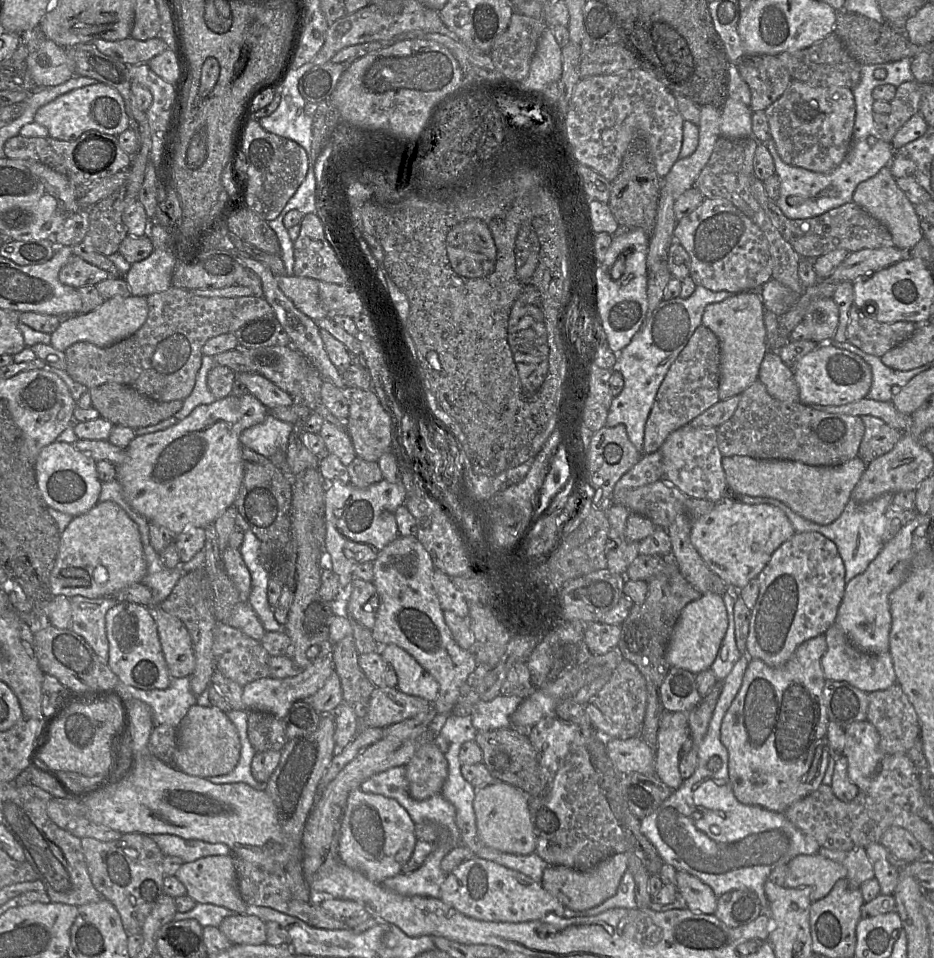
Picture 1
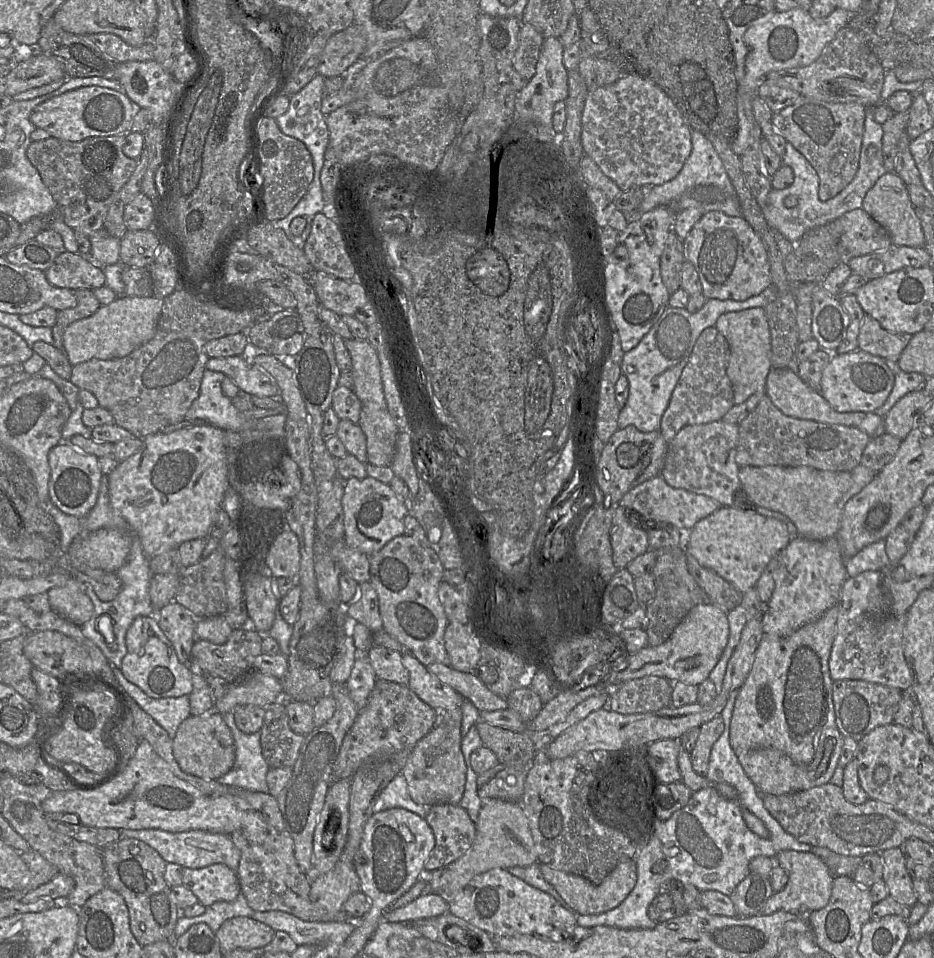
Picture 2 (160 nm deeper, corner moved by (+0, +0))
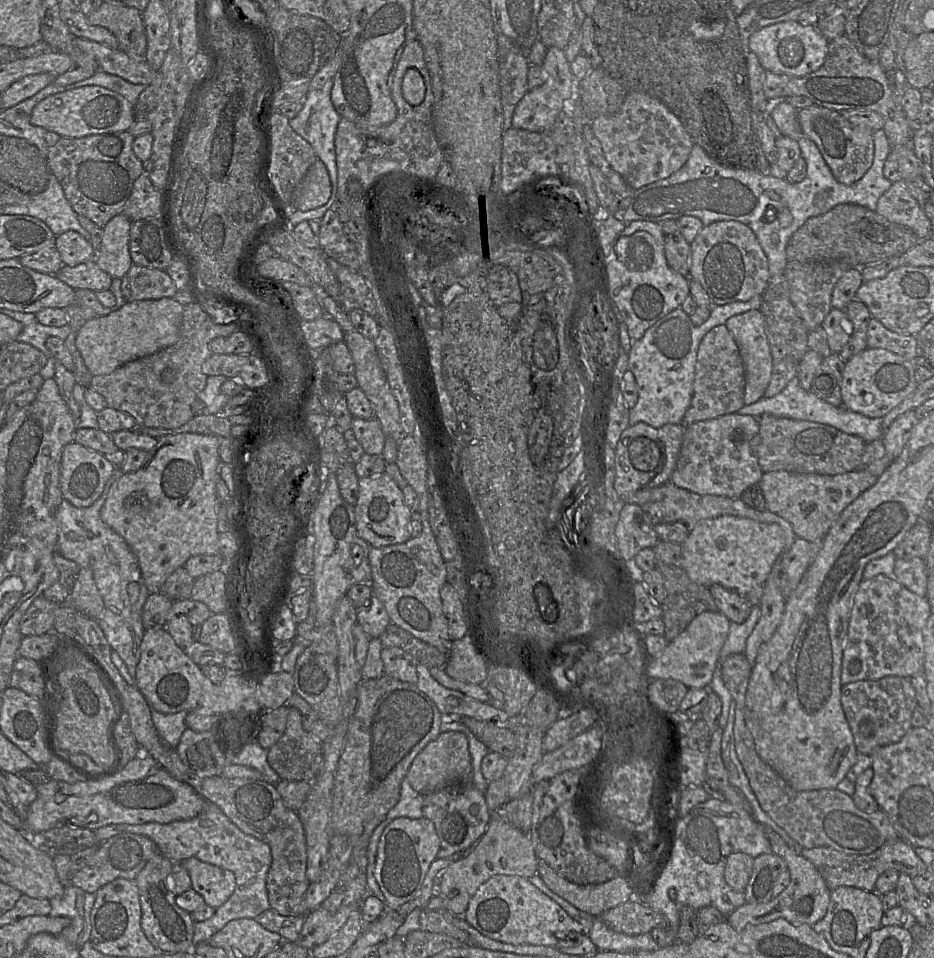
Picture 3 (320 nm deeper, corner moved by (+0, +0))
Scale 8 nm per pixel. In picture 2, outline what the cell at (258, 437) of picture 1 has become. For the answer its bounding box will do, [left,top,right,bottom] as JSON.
[185,369,261,433]

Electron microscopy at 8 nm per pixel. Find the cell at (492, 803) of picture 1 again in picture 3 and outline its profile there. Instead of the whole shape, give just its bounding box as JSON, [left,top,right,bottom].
[440,818,538,916]

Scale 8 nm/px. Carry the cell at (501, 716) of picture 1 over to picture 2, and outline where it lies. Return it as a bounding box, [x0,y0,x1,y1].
[426,663,508,712]

